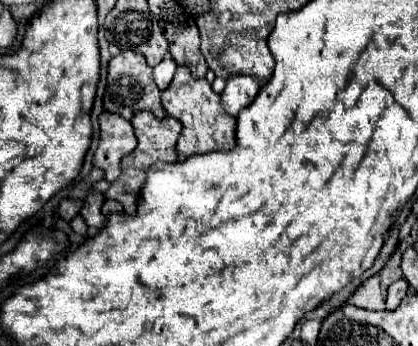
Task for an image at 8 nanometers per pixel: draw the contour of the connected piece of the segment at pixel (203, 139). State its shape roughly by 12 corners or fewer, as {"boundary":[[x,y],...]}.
{"boundary":[[178,66],[162,106],[180,158],[234,148],[236,118]]}

